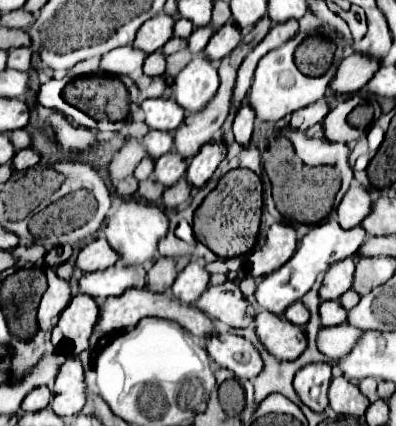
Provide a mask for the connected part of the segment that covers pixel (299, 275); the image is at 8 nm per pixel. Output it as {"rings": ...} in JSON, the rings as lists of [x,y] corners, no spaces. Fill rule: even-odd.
{"rings":[[[327,219],[325,223],[313,227],[301,241],[299,247],[295,251],[295,255],[279,269],[275,269],[273,273],[269,273],[259,285],[257,285],[257,303],[275,313],[281,315],[289,305],[293,305],[295,301],[299,301],[315,283],[319,273],[325,273],[333,263],[347,259],[351,255],[355,255],[359,251],[359,247],[365,241],[365,231],[361,227],[355,227],[351,231],[341,229],[341,225],[335,219]]]}

